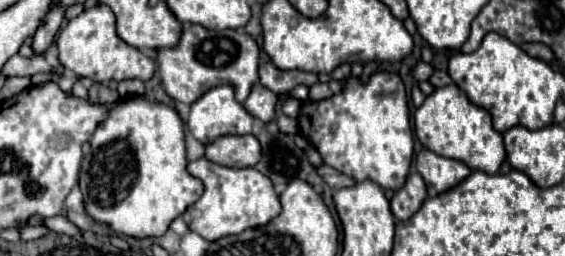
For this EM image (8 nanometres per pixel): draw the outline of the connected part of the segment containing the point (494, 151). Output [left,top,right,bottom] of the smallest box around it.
[415,84,505,174]

